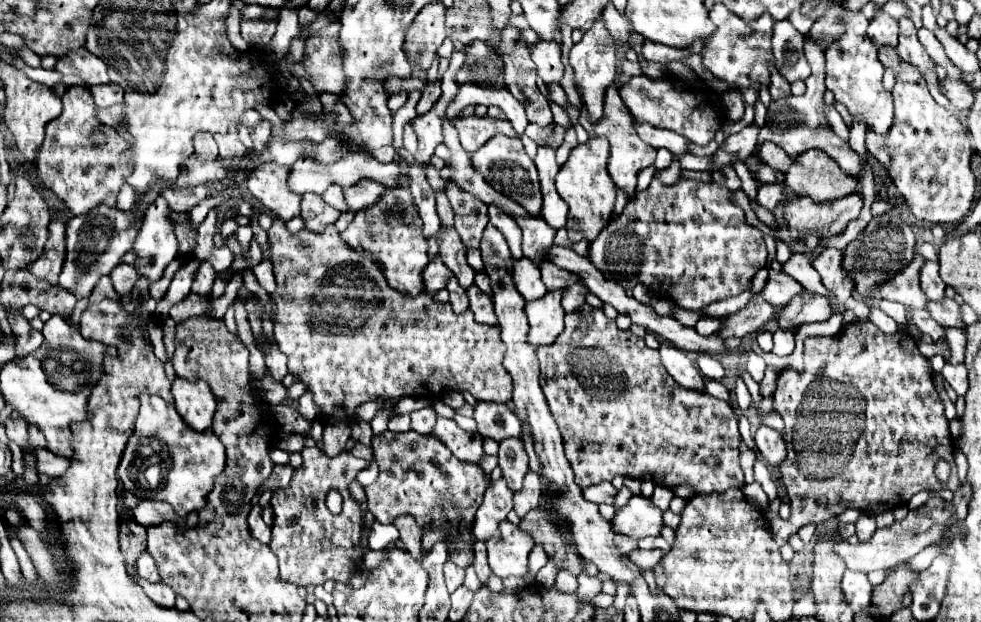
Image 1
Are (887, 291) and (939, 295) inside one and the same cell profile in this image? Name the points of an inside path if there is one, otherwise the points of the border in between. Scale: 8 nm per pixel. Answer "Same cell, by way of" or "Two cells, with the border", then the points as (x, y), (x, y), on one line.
Two cells, with the border (926, 261), (923, 265), (922, 271), (920, 272), (920, 282), (924, 294), (927, 296), (927, 299), (930, 302)

